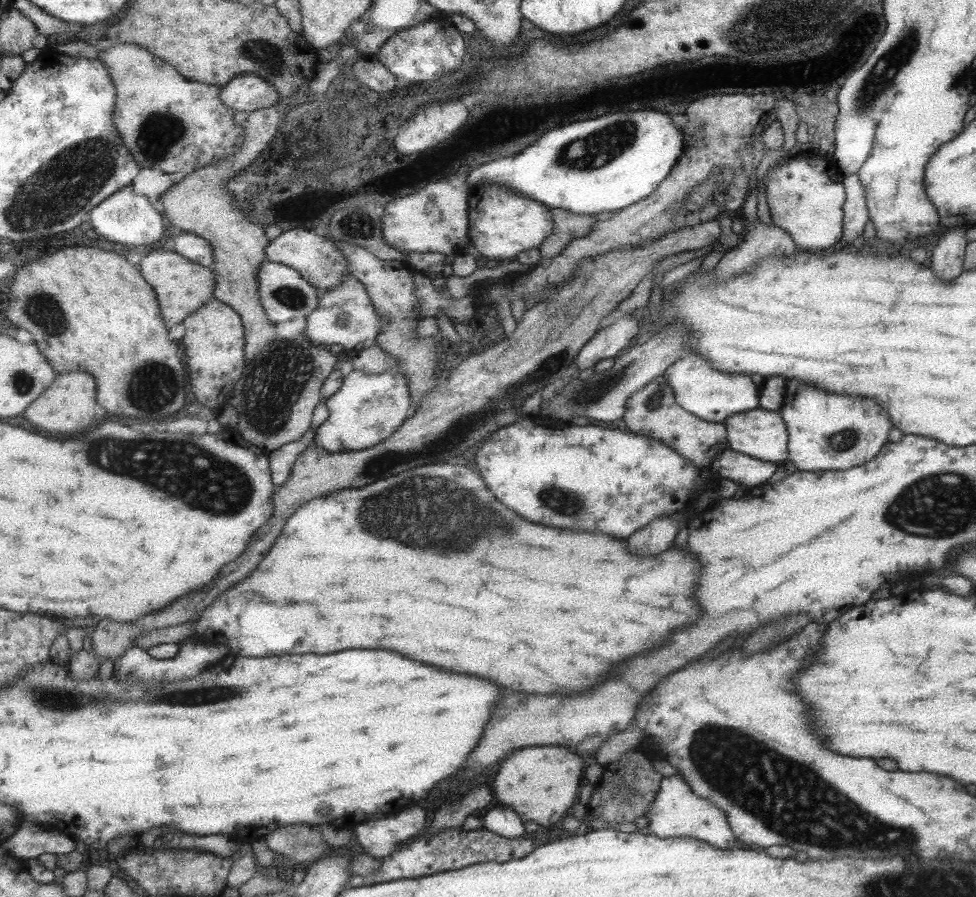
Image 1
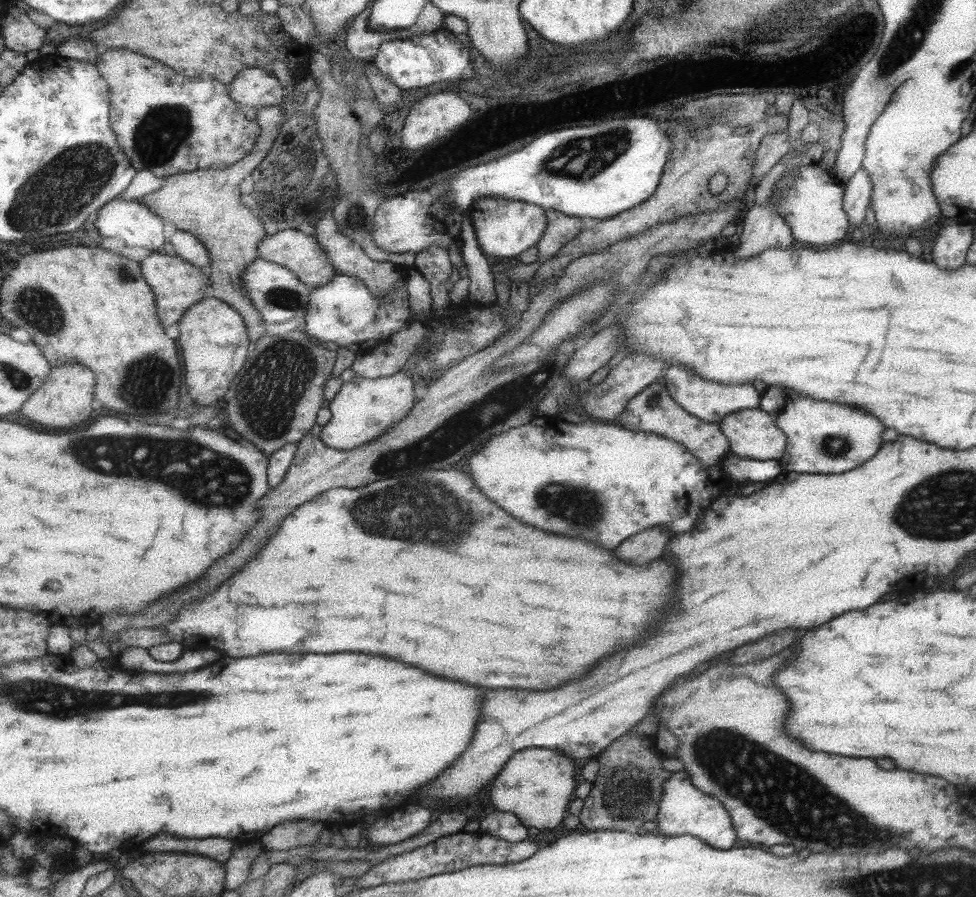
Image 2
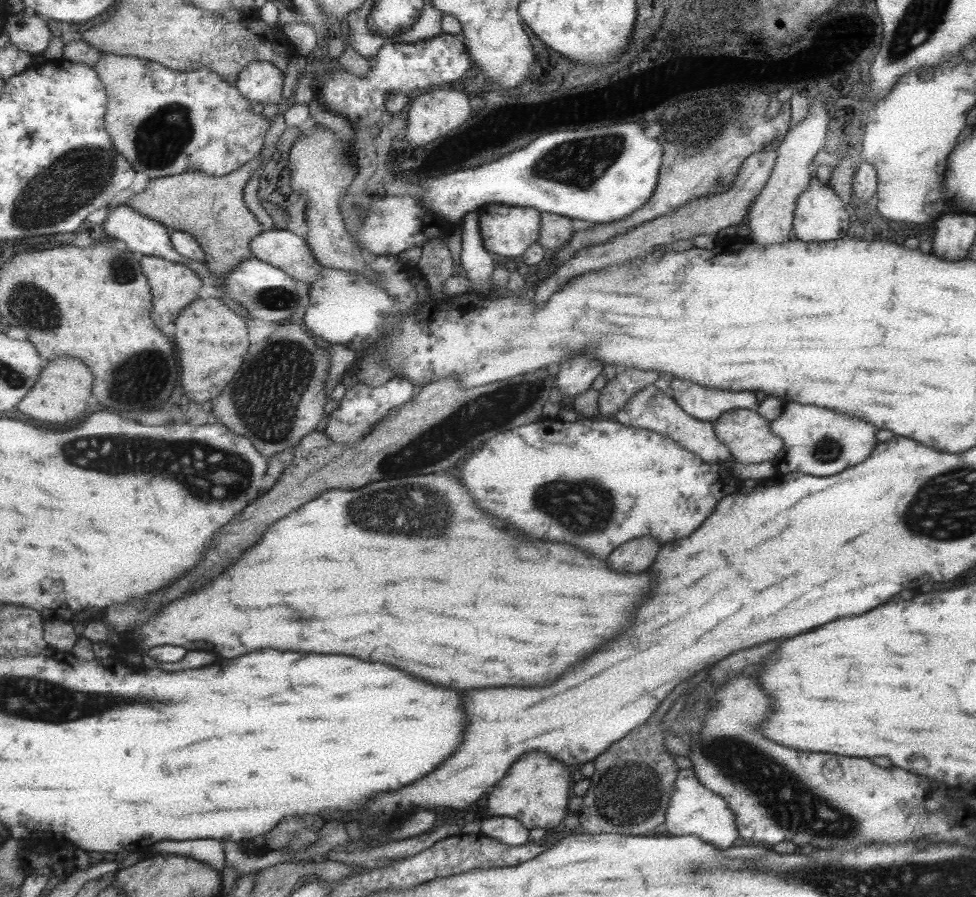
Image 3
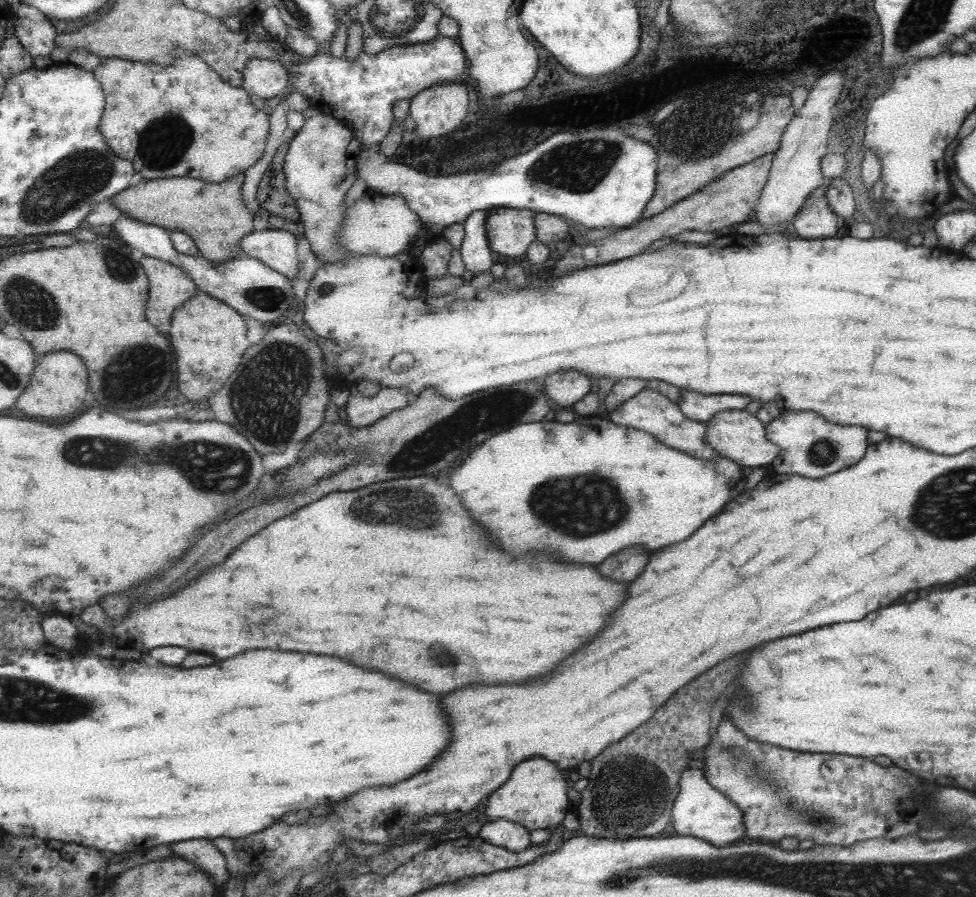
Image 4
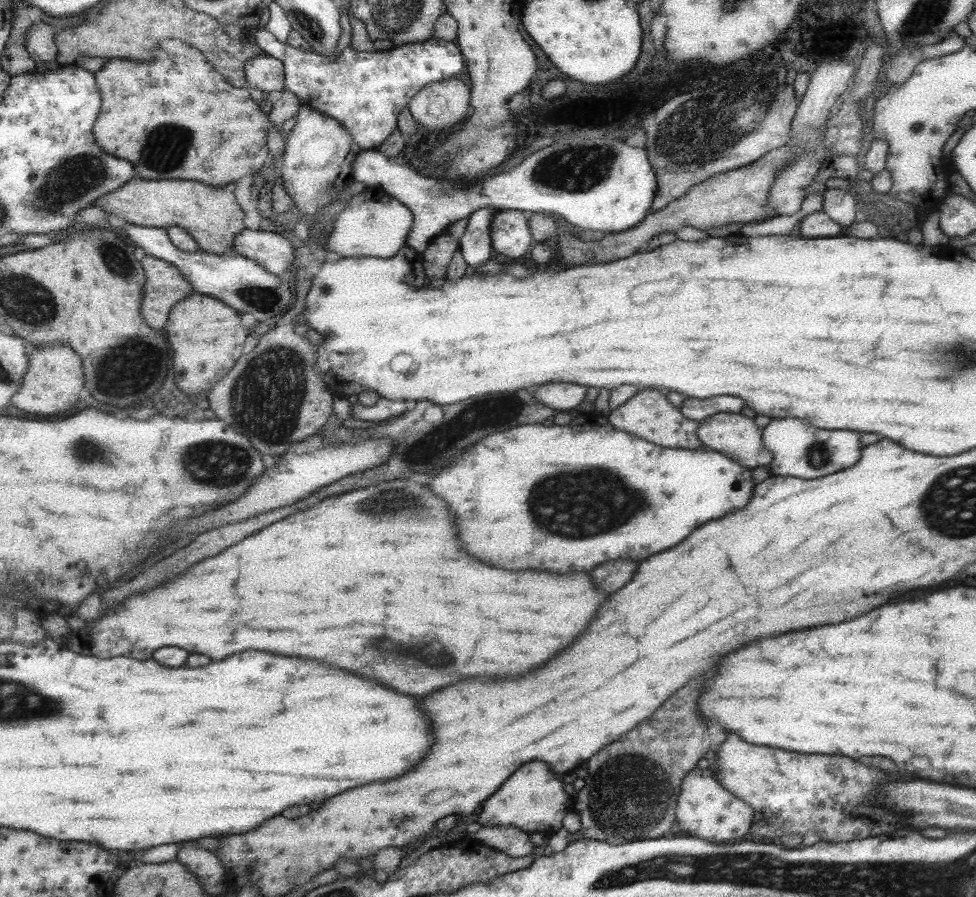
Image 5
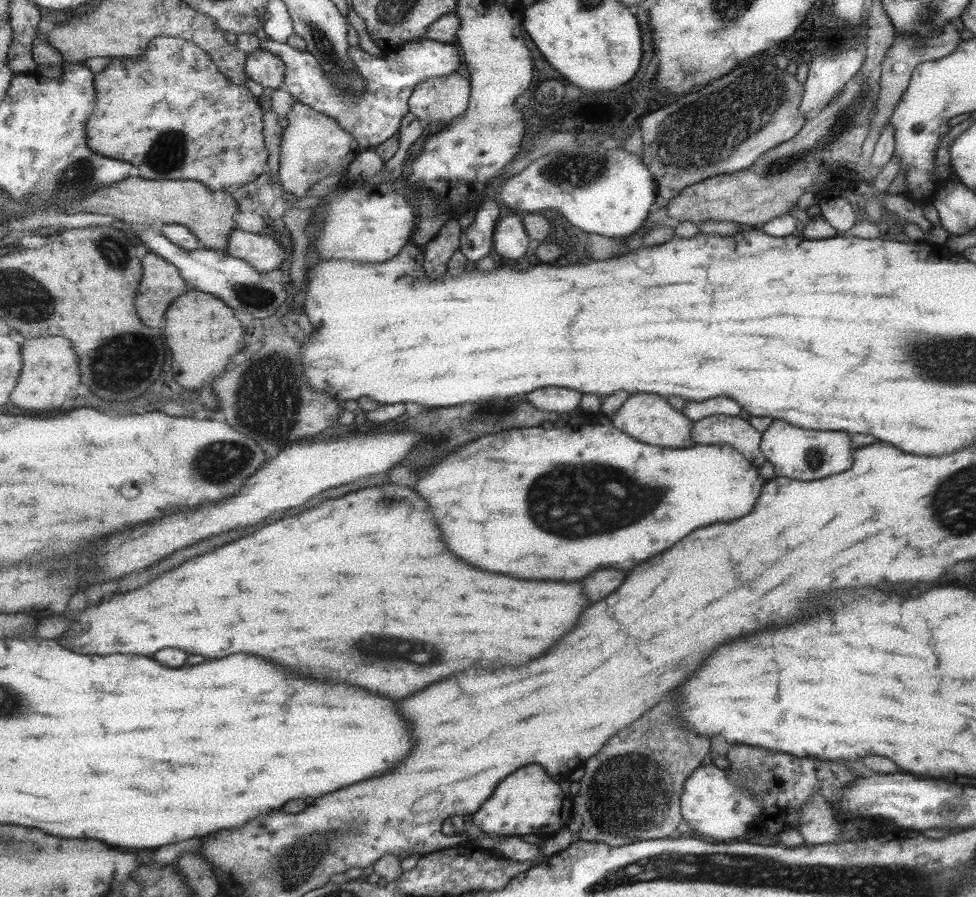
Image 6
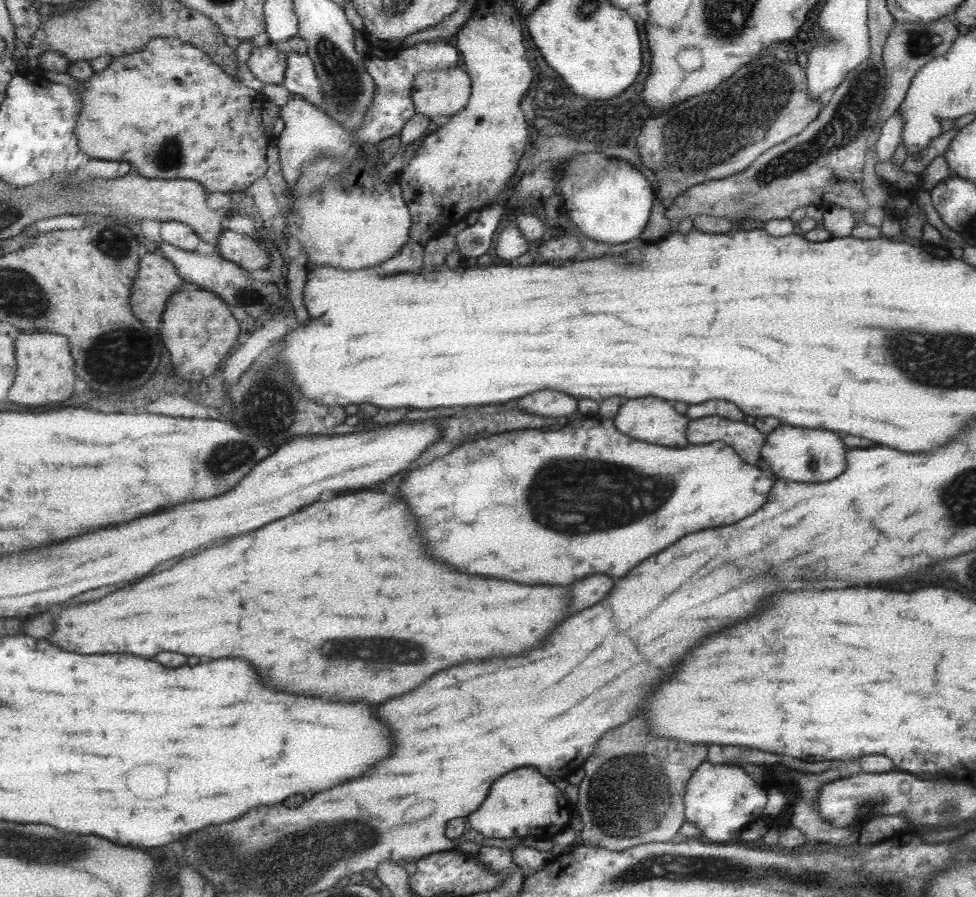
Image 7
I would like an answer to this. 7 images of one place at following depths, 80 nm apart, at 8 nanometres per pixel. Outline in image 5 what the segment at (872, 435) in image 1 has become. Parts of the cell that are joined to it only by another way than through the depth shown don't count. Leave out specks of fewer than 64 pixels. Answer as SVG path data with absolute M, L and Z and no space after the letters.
M797 418L771 419L763 428L763 443L772 455L769 463L773 475L811 480L839 472L860 460L863 444L857 432L851 430L821 430Z

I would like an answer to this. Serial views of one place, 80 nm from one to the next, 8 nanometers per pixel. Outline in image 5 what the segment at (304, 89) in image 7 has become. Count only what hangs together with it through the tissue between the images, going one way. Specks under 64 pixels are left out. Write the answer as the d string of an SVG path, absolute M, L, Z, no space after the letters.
M266 25L258 26L258 28L255 26L250 34L267 55L272 55L273 58L281 59L284 62L286 89L300 96L305 105L310 104L316 111L321 111L341 122L361 150L377 149L391 134L395 134L399 113L408 106L413 95L417 94L419 90L441 78L449 79L451 76L455 76L459 70L463 70L463 58L457 50L458 46L451 44L451 41L436 37L384 51L356 52L354 48L347 47L342 51L340 57L333 60L315 51L301 50L291 46L288 42L281 42Z

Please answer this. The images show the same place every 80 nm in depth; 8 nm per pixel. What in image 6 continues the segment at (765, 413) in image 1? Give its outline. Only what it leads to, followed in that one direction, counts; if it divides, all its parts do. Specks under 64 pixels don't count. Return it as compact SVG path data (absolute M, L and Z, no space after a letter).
M724 414L711 415L695 421L691 437L697 445L726 444L742 454L754 467L766 461L760 450L760 438L763 436L745 419Z

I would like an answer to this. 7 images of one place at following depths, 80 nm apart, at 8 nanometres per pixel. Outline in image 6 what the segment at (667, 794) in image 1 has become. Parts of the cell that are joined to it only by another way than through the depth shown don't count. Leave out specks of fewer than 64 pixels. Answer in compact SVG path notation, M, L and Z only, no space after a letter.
M713 764L699 765L690 774L684 784L684 793L681 794L681 814L684 817L685 824L690 828L690 834L701 834L711 838L713 842L731 842L733 838L739 838L747 832L749 824L760 816L760 804L748 796L738 784L730 782L727 770L719 769Z

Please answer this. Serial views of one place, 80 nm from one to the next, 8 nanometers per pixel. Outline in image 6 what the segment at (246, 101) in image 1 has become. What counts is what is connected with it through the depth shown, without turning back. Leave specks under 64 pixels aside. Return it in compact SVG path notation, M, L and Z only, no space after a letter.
M259 48L249 55L246 74L267 91L278 90L285 85L286 62L280 56Z

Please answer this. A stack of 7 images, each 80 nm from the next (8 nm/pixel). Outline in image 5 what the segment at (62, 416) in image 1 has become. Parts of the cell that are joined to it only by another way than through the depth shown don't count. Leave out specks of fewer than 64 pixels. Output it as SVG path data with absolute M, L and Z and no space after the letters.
M55 344L53 348L39 350L37 354L30 356L31 368L29 374L25 376L25 388L15 394L13 402L19 410L31 412L31 414L61 414L67 412L73 404L79 402L81 392L85 388L85 368L81 356L63 344Z

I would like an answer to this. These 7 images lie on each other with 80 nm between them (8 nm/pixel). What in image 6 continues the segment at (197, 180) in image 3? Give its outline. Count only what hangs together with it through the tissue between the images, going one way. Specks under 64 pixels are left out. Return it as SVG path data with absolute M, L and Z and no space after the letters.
M139 176L104 186L97 193L93 193L93 198L89 198L89 206L79 203L77 212L114 215L119 223L181 224L197 235L205 249L225 252L232 232L237 229L235 218L239 212L239 204L237 201L215 202L215 191L202 182L151 181Z

